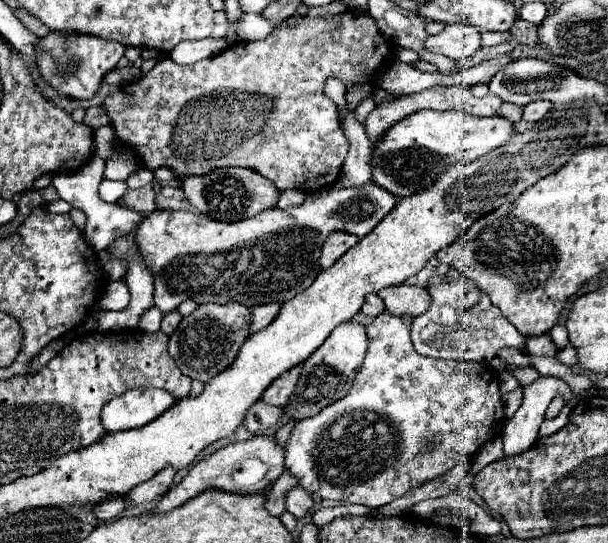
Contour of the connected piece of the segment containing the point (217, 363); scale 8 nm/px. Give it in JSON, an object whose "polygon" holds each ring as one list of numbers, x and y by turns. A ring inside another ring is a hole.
{"polygon":[[206,303,198,305,192,315,184,317,178,325,178,329,170,335,168,341,168,353,180,367,184,375,190,379,198,379,202,383,210,381,216,373,224,371,236,357,240,345,248,337,248,323,250,323,250,311,244,305,232,303,232,305,216,305]]}

